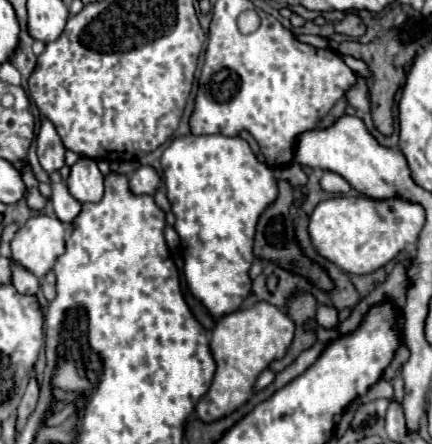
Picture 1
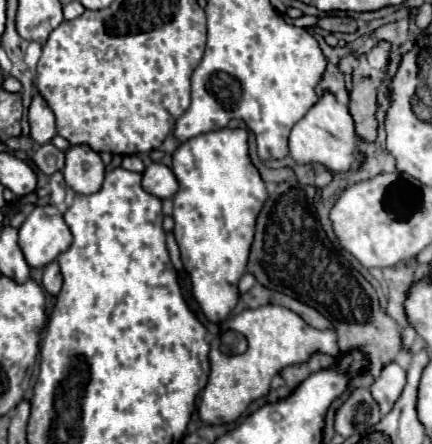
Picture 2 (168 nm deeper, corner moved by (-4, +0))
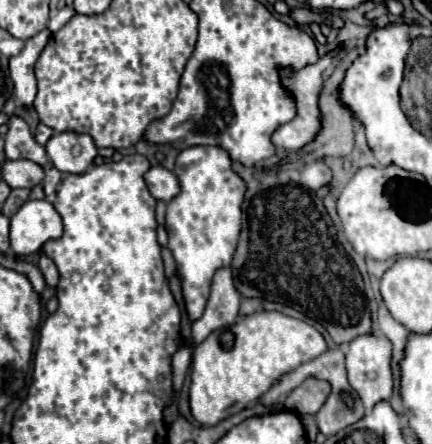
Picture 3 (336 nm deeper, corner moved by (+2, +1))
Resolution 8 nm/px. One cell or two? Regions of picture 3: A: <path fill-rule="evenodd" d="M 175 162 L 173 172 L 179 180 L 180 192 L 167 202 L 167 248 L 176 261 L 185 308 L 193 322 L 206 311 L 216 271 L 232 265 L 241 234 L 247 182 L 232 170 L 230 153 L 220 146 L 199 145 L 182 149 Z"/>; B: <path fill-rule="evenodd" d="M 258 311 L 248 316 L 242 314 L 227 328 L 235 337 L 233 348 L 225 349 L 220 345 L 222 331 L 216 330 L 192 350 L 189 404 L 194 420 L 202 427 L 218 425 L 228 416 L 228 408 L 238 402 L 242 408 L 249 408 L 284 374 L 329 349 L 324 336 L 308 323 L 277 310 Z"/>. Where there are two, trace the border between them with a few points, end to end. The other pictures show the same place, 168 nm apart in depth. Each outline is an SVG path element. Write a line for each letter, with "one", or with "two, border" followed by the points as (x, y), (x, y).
A: one
B: one

